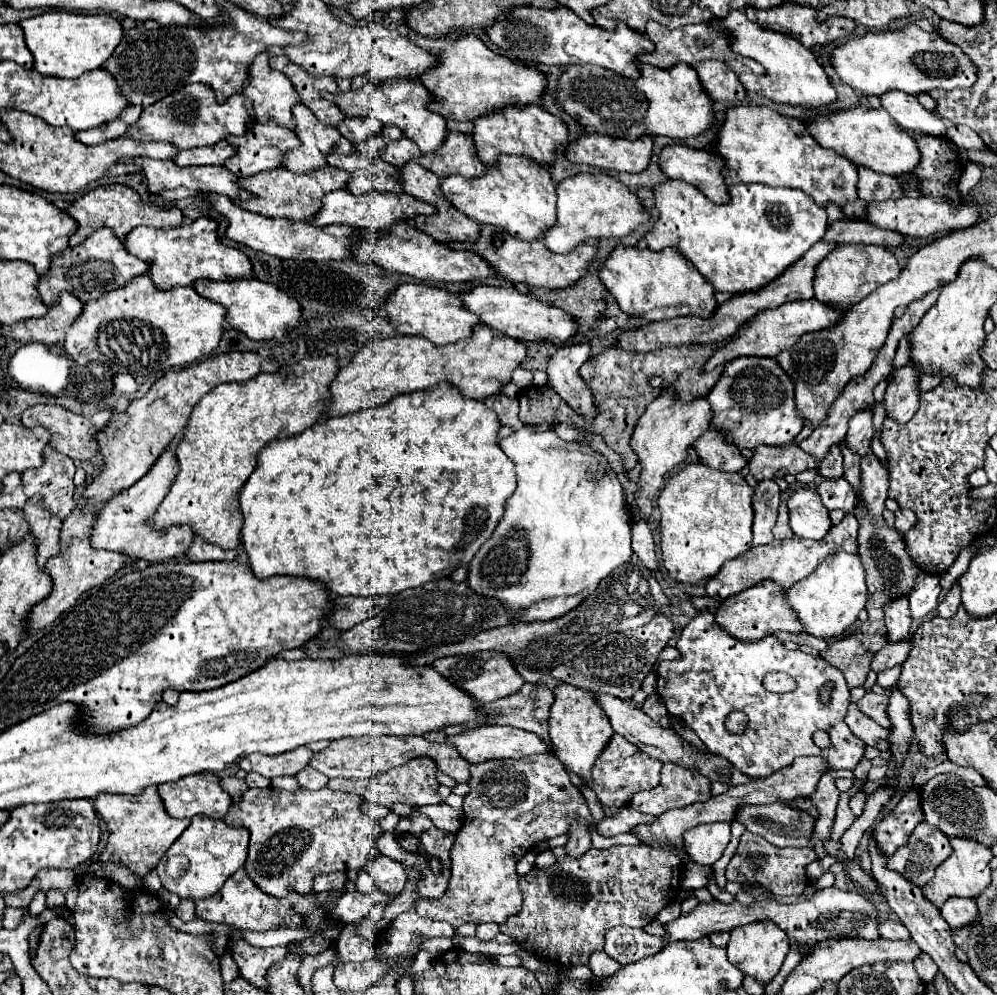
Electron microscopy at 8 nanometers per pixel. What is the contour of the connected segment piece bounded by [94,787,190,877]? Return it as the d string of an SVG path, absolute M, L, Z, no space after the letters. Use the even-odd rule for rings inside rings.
M156 787L146 789L146 793L138 797L100 793L98 797L94 797L94 809L110 829L106 851L102 851L98 861L122 861L138 877L150 873L150 869L154 869L158 861L164 857L168 847L190 825L190 819L174 819L166 813Z

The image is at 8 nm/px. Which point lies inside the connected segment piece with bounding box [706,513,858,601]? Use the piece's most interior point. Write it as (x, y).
(786, 562)

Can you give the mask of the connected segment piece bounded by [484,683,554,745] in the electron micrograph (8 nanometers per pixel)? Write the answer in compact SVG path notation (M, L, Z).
M526 683L518 693L484 705L484 711L490 713L490 719L486 723L526 729L542 737L546 745L552 745L548 737L548 709L552 701L554 695L546 685Z

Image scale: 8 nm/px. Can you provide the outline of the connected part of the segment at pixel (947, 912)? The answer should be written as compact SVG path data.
M950 897L940 907L940 913L942 913L944 921L952 929L976 921L976 905L974 905L974 901L972 899L964 899L964 897Z

